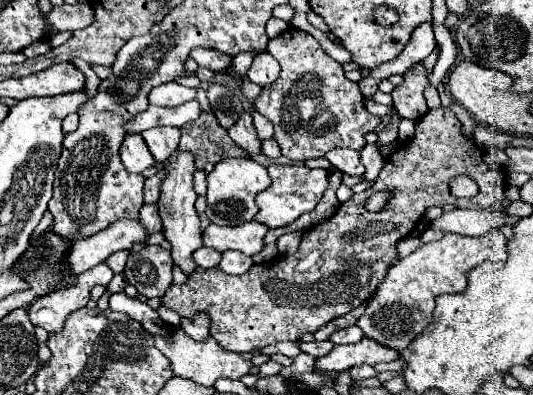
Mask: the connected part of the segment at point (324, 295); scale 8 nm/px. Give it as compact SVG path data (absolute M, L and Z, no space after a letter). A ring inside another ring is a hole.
M438 107L428 111L422 119L416 121L414 137L400 145L384 163L378 179L374 185L358 195L352 195L350 201L342 203L336 213L314 225L312 229L304 231L302 243L294 255L280 255L270 263L252 265L250 271L244 275L228 275L222 269L202 269L196 267L188 281L182 285L172 283L166 293L162 295L162 305L176 311L180 317L194 317L196 313L206 313L210 317L210 335L228 351L234 353L254 353L262 347L278 341L298 341L304 333L314 333L328 321L342 317L362 305L366 299L374 295L386 271L392 267L392 261L398 257L396 243L410 235L418 219L426 213L428 207L442 207L446 203L456 205L458 209L490 209L502 211L504 189L506 189L506 175L502 169L488 165L483 157L483 151L474 143L474 139L466 137L462 131L462 123L458 117L446 109ZM456 175L472 177L480 193L472 199L456 199L450 195L450 179ZM378 191L392 191L390 203L380 213L368 213L364 209L364 201Z

